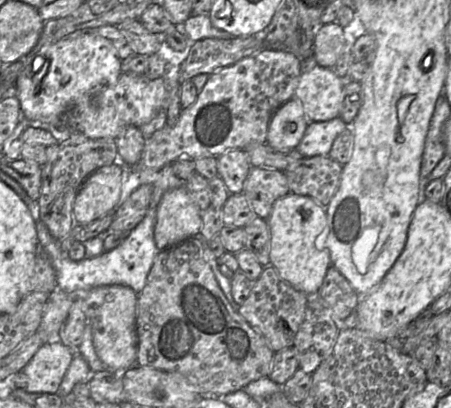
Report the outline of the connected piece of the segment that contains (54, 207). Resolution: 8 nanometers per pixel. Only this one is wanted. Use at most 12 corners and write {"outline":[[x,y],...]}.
{"outline":[[73,133],[41,166],[39,220],[63,240],[85,179],[117,161],[114,138]]}

